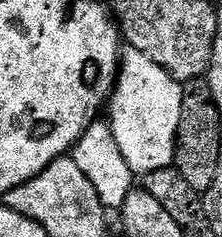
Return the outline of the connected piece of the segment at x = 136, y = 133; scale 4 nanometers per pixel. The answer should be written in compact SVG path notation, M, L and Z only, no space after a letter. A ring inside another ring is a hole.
M132 48L122 53L117 84L107 103L107 121L115 132L115 144L119 144L119 152L123 152L123 160L127 160L134 175L144 176L174 165L185 94L186 87L159 68L151 56Z

